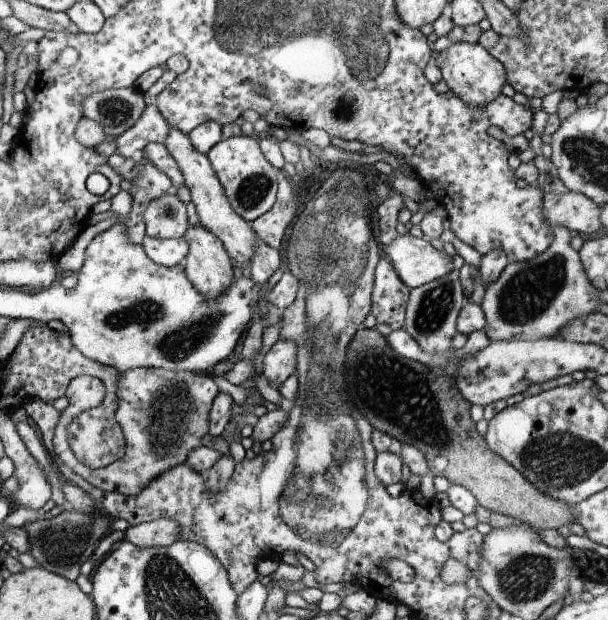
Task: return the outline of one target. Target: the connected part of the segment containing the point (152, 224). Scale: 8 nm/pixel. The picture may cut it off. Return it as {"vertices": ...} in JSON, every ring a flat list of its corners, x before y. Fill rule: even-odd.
{"vertices":[[165,193,158,199,153,199,144,210,146,234,158,239,178,239,183,237,189,225,187,224,186,204,175,194]]}

